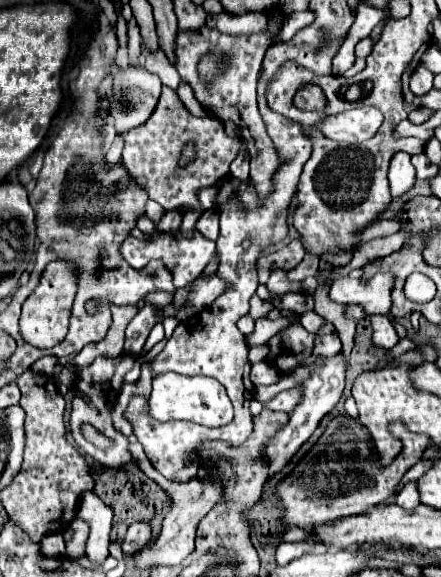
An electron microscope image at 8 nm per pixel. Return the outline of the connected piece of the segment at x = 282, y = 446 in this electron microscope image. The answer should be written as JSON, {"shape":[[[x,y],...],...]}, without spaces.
{"shape":[[[342,356],[326,358],[326,364],[318,370],[314,370],[314,374],[306,382],[302,382],[304,398],[298,404],[298,408],[294,408],[294,412],[290,414],[290,422],[274,438],[264,442],[264,446],[262,446],[262,452],[270,460],[270,476],[274,472],[278,472],[298,452],[298,448],[310,438],[310,434],[314,432],[314,428],[318,426],[322,416],[328,414],[338,404],[338,400],[342,396],[342,390],[344,390],[344,372],[346,372],[346,364],[344,364]]]}

